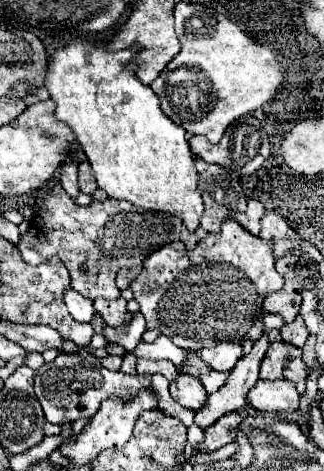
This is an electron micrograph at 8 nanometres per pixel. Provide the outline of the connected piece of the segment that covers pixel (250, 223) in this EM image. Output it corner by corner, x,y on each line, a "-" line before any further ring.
250,198
246,212
244,212
242,216
238,214
236,220
238,220
246,230
250,230
254,236
258,236
258,234
260,234
260,218
262,218
262,214
264,214
264,206
262,206
258,200

